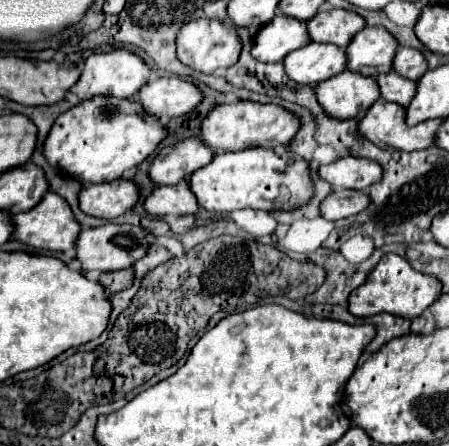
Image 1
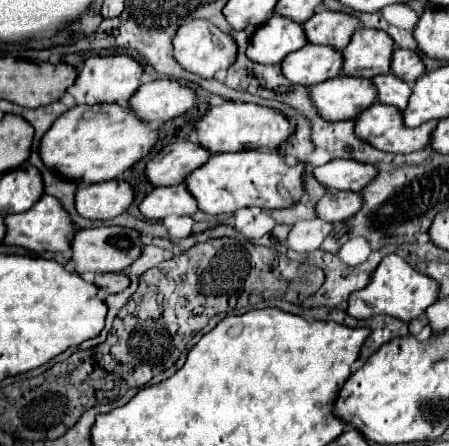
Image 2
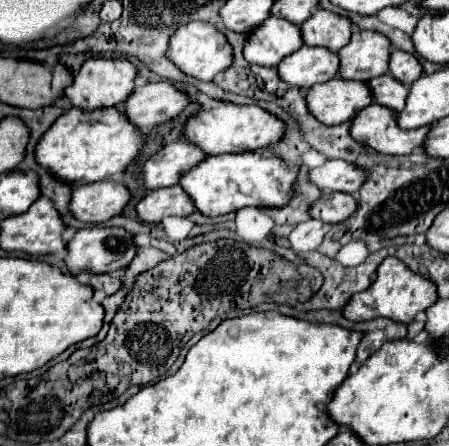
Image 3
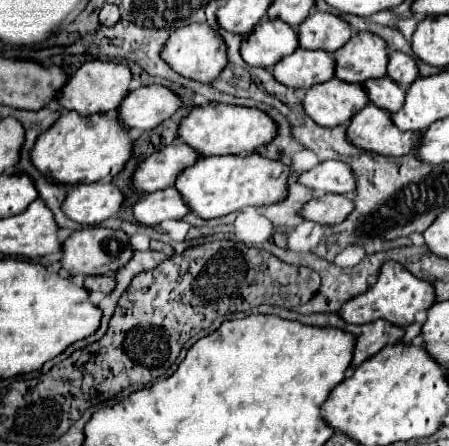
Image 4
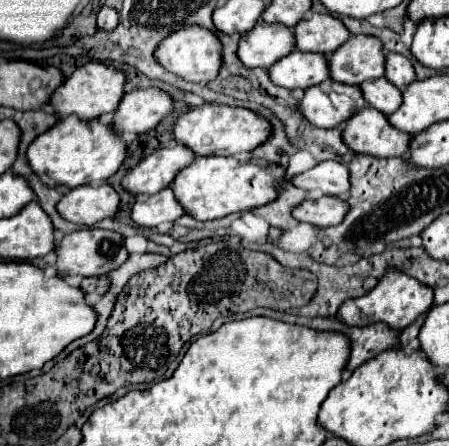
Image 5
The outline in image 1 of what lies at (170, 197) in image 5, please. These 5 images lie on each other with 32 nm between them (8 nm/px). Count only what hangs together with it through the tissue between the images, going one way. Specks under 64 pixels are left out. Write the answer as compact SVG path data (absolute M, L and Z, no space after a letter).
M182 180L174 186L156 186L154 192L144 200L144 210L152 218L164 218L168 214L196 214L198 202L188 182Z

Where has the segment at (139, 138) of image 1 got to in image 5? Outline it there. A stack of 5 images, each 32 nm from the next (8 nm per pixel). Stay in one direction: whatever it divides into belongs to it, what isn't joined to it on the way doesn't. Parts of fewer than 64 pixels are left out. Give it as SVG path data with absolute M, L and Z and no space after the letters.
M68 116L56 122L48 132L40 134L26 152L32 172L42 180L44 186L50 188L76 188L88 182L108 180L118 170L124 156L126 152L120 134L116 136L116 132L100 120L84 122L78 116Z

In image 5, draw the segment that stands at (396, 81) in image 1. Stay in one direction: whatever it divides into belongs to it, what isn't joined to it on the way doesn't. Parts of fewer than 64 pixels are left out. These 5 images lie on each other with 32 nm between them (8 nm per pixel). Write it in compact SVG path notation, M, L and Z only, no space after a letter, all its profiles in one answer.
M386 78L364 80L364 84L360 84L360 90L366 104L380 110L382 114L392 114L402 104L402 92L388 84Z

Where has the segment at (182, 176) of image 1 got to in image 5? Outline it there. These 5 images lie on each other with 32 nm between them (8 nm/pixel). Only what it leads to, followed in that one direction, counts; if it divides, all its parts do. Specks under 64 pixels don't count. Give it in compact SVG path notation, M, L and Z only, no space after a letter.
M182 144L156 150L126 172L126 176L122 178L122 188L132 196L156 194L168 188L174 176L192 160L194 154Z

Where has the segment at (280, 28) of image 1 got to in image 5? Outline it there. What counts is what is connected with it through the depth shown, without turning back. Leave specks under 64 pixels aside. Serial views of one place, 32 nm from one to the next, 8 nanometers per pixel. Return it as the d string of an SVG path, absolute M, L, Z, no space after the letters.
M262 20L240 38L236 56L246 68L270 68L282 56L294 50L292 30L282 24L264 24Z

